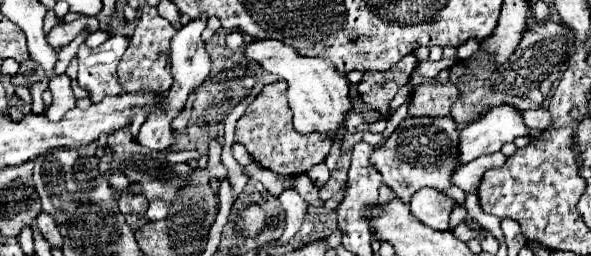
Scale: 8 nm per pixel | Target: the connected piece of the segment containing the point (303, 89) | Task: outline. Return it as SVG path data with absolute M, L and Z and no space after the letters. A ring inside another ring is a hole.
M253 40L247 44L245 54L249 60L261 64L265 70L277 74L289 84L289 106L293 112L293 124L297 132L321 132L329 138L335 138L337 128L343 124L345 114L351 108L349 82L347 76L337 72L331 60L325 58L307 58L297 54L291 46L285 46L279 40Z

